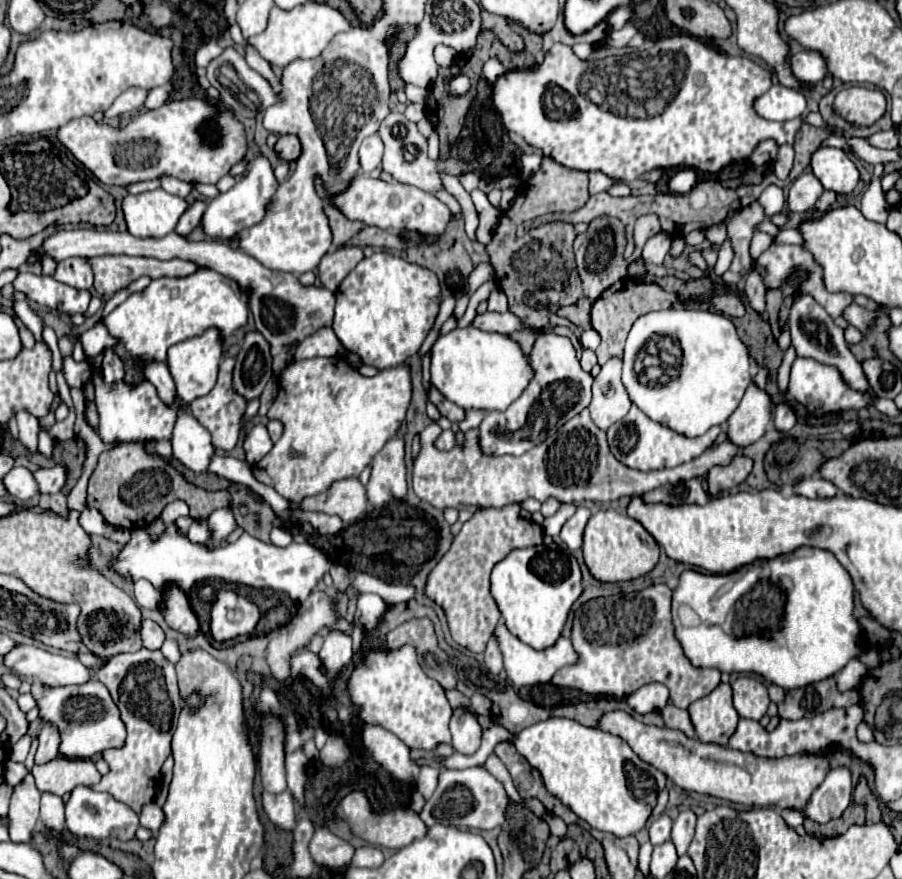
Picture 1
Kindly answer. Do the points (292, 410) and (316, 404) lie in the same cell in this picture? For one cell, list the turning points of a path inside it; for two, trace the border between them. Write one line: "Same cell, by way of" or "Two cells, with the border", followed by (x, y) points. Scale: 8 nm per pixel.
Same cell, by way of (301, 399)

